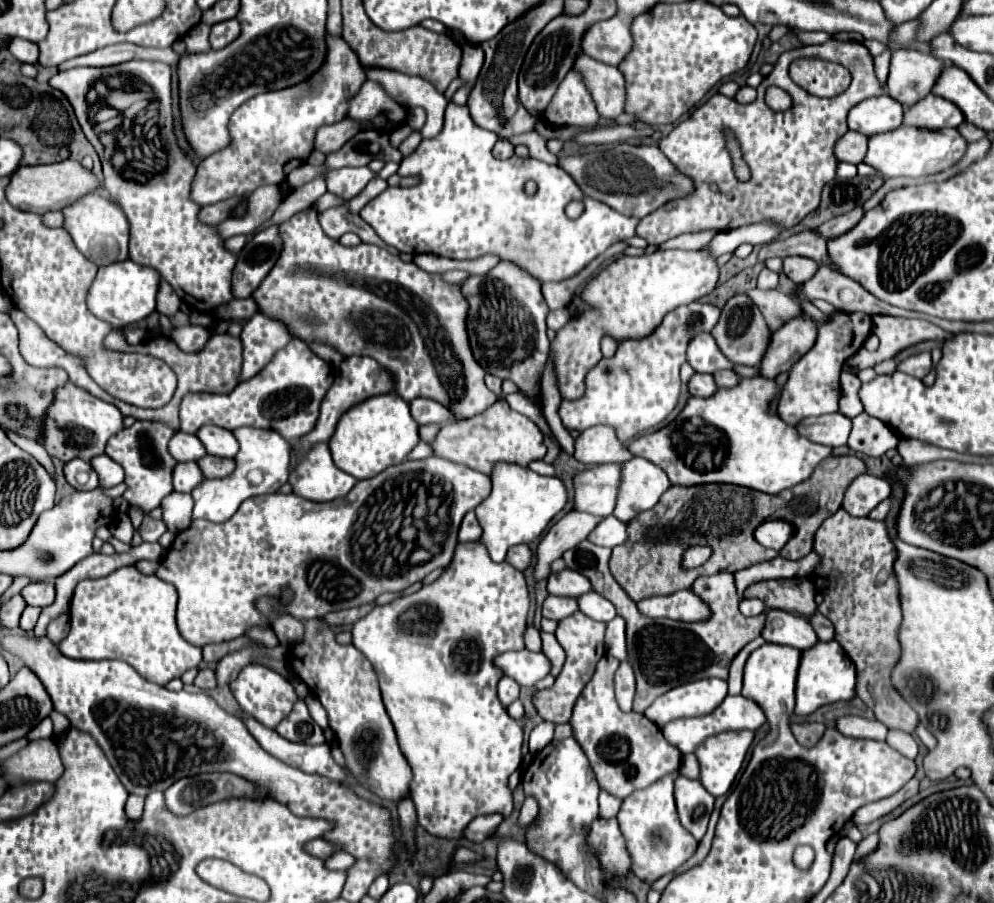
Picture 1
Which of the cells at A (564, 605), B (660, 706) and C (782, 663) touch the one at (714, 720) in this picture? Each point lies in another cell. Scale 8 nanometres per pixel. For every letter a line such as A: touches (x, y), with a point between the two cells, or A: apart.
A: apart
B: touches (696, 716)
C: touches (757, 704)

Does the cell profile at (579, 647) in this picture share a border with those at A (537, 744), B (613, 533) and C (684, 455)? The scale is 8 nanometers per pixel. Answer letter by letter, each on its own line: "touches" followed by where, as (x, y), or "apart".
A: touches (550, 721)
B: apart
C: apart

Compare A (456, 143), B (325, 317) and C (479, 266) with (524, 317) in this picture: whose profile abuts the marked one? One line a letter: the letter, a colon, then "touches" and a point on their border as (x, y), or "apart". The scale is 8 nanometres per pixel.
A: touches (522, 269)
B: touches (465, 331)
C: touches (486, 272)

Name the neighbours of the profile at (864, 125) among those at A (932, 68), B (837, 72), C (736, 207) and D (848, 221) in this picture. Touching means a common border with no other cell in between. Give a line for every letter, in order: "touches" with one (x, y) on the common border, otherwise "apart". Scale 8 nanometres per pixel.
A: touches (895, 99)
B: apart
C: touches (856, 106)
D: apart

